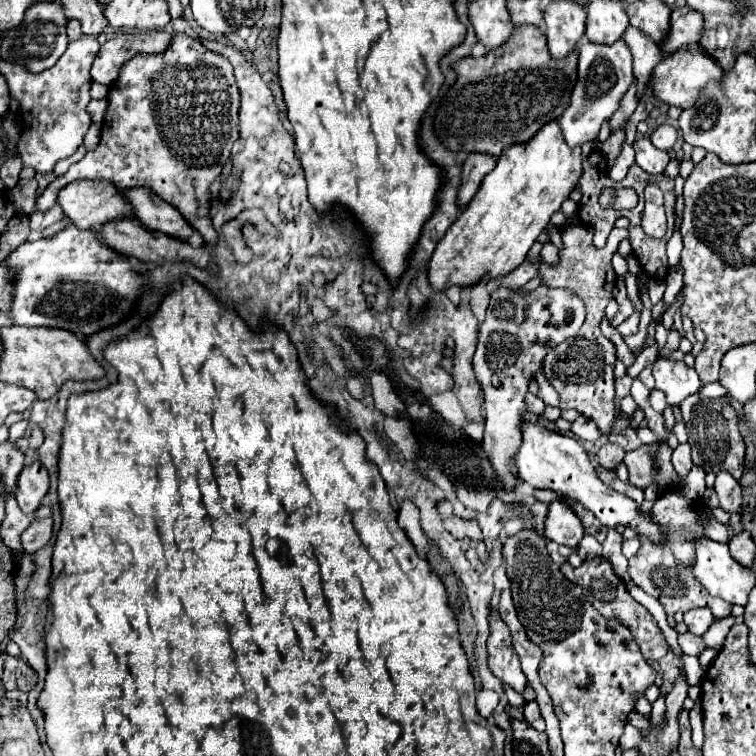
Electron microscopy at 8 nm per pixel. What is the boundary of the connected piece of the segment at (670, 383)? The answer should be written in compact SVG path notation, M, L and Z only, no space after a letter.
M657 360L653 368L655 388L661 390L667 398L669 408L681 408L681 402L699 390L699 376L695 368L689 368L683 360Z

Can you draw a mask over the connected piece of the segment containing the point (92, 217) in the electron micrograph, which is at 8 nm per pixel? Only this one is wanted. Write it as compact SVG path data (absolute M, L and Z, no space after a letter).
M79 180L73 182L69 186L65 186L59 192L59 204L65 212L65 216L69 216L69 220L73 224L77 224L79 228L91 228L91 230L99 230L103 224L113 222L113 220L123 220L123 218L131 218L133 212L133 204L121 194L119 188L115 188L113 182L109 180Z

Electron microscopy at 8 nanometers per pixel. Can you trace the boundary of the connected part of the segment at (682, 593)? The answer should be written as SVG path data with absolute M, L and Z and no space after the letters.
M677 486L667 488L651 508L653 522L659 524L663 534L661 544L653 544L649 538L641 536L639 552L633 558L629 558L631 580L665 608L667 620L671 626L675 626L673 614L677 610L687 612L691 608L709 608L715 618L725 618L731 614L731 608L733 608L733 604L721 598L709 596L709 592L705 592L705 588L695 580L691 572L691 564L695 562L695 542L697 542L695 536L705 538L705 532L701 528L701 516L699 516L699 508L703 506L705 504L701 500L687 500Z

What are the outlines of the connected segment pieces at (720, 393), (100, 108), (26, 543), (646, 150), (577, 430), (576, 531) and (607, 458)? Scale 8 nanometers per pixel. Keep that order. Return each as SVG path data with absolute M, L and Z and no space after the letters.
M719 382L709 383L705 387L705 391L702 391L698 394L697 401L702 401L704 399L716 399L724 397L727 394L728 391Z
M91 100L89 106L87 106L87 112L91 116L93 122L101 122L103 116L105 116L105 110L107 110L107 100Z
M37 518L29 524L29 528L21 534L23 550L25 552L37 552L43 548L53 534L53 518Z
M647 136L635 140L633 148L635 148L635 164L637 166L641 166L649 174L665 172L665 166L669 164L669 156L667 156L667 152L655 148Z
M577 416L573 422L571 422L571 432L581 438L581 440L589 440L589 442L595 442L601 438L601 432L599 428L595 426L593 420L585 418L585 416Z
M555 500L547 512L543 536L547 540L573 548L579 544L583 534L585 532L583 532L581 520L577 520L577 514L571 512L571 508L563 500Z
M611 442L603 444L603 446L597 450L599 462L601 462L605 468L609 468L609 470L615 470L615 468L619 466L619 462L623 460L623 456L625 456L625 450L623 450L621 446L617 446L617 444L611 444Z

